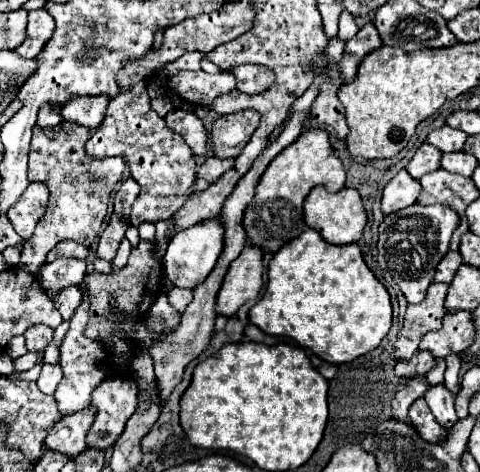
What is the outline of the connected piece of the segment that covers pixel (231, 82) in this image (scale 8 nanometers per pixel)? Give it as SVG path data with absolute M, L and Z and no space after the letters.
M182 71L172 77L170 85L176 87L176 93L184 101L208 107L218 95L236 89L236 77L232 73L208 75L204 71Z

